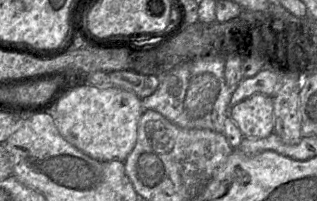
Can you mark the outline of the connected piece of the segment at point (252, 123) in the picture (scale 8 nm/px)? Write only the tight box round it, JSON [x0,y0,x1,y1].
[229,93,274,137]

